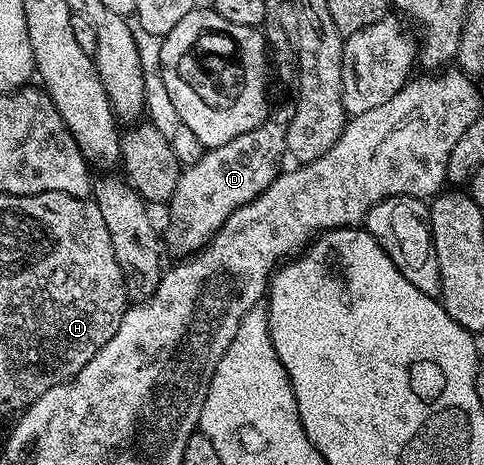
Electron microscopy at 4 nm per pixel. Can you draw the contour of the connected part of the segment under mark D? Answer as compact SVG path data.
M294 105L279 106L268 113L266 120L253 132L245 132L245 136L237 136L229 140L229 144L221 144L204 149L193 165L186 167L177 180L177 188L173 192L167 214L167 234L165 230L165 246L175 256L190 256L199 253L215 233L245 204L249 204L261 192L273 184L273 180L281 172L283 158L287 154L287 137L289 124L293 120Z

